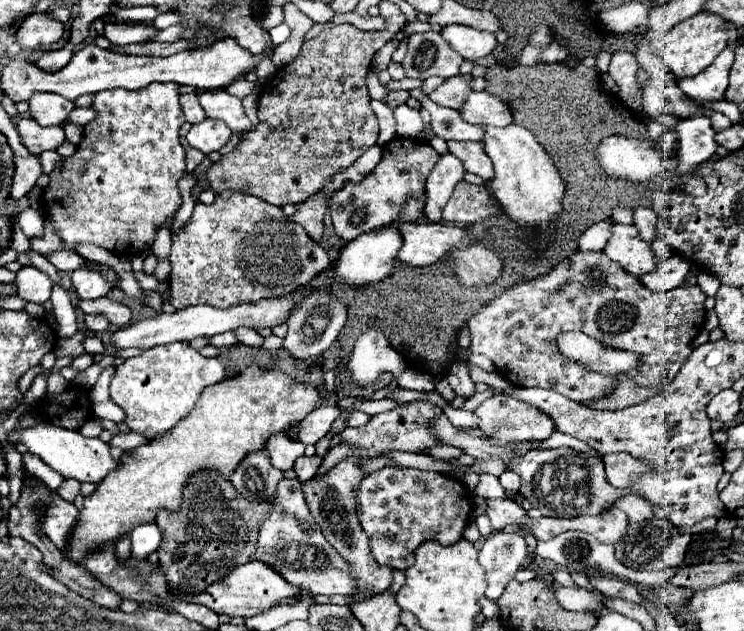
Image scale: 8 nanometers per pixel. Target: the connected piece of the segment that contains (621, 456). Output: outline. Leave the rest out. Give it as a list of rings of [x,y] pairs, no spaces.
[[[625,452],[603,456],[603,462],[605,462],[605,470],[607,470],[607,480],[615,488],[629,488],[631,480],[635,476],[651,470],[643,460],[633,458],[631,454],[625,454]]]

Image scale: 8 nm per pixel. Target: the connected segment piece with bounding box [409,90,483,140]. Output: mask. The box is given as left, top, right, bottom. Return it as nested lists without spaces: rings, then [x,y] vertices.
[[[410,90],[410,96],[417,98],[423,108],[429,110],[431,114],[431,128],[435,132],[435,136],[443,138],[443,140],[481,140],[483,138],[483,128],[479,126],[471,126],[467,122],[461,120],[461,114],[457,110],[449,110],[449,108],[441,108],[435,102],[427,100],[427,96],[421,90]]]

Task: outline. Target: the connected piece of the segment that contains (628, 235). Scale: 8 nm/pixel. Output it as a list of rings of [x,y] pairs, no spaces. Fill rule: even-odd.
[[[611,224],[611,240],[603,252],[633,276],[643,276],[657,266],[651,244],[639,238],[639,232],[633,224]]]

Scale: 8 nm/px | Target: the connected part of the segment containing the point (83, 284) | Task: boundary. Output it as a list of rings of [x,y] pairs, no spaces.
[[[81,266],[73,272],[71,276],[75,292],[79,294],[81,300],[95,300],[95,298],[103,298],[107,296],[107,292],[111,290],[111,284],[101,276],[99,270],[89,268],[89,266]]]

